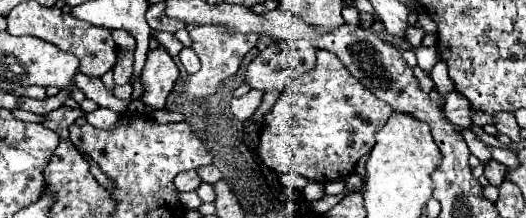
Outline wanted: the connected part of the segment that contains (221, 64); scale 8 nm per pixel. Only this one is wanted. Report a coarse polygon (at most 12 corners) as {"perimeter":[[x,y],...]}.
{"perimeter":[[221,25],[189,31],[201,69],[181,95],[203,101],[237,73],[259,33]]}

